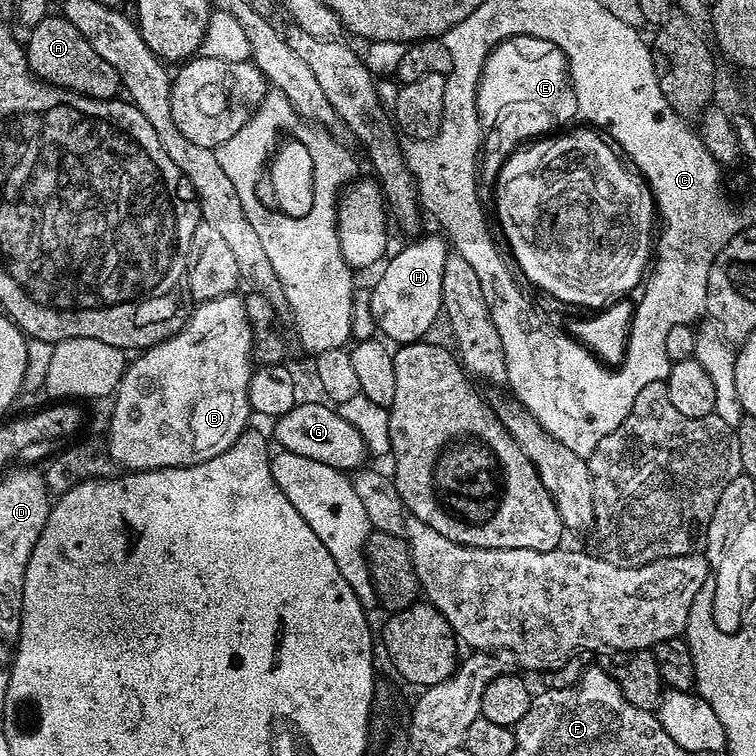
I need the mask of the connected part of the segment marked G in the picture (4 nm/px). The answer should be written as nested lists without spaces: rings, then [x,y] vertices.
[[[303,402],[288,413],[281,414],[275,421],[275,443],[277,440],[285,452],[302,454],[302,458],[314,458],[314,462],[326,462],[326,466],[341,470],[359,469],[365,463],[364,456],[366,457],[362,434],[358,434],[358,430],[354,430],[354,426],[350,426],[350,422],[346,422],[346,418],[342,418],[335,407],[324,404]]]

